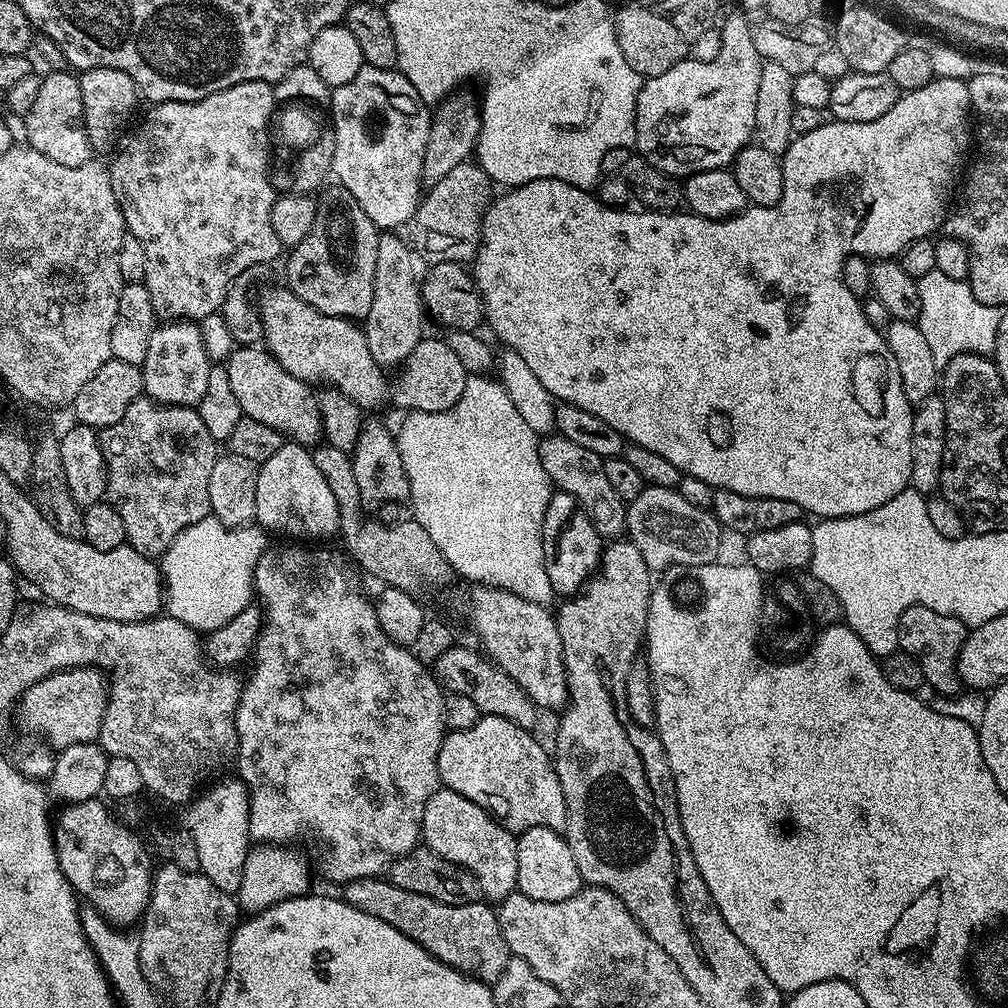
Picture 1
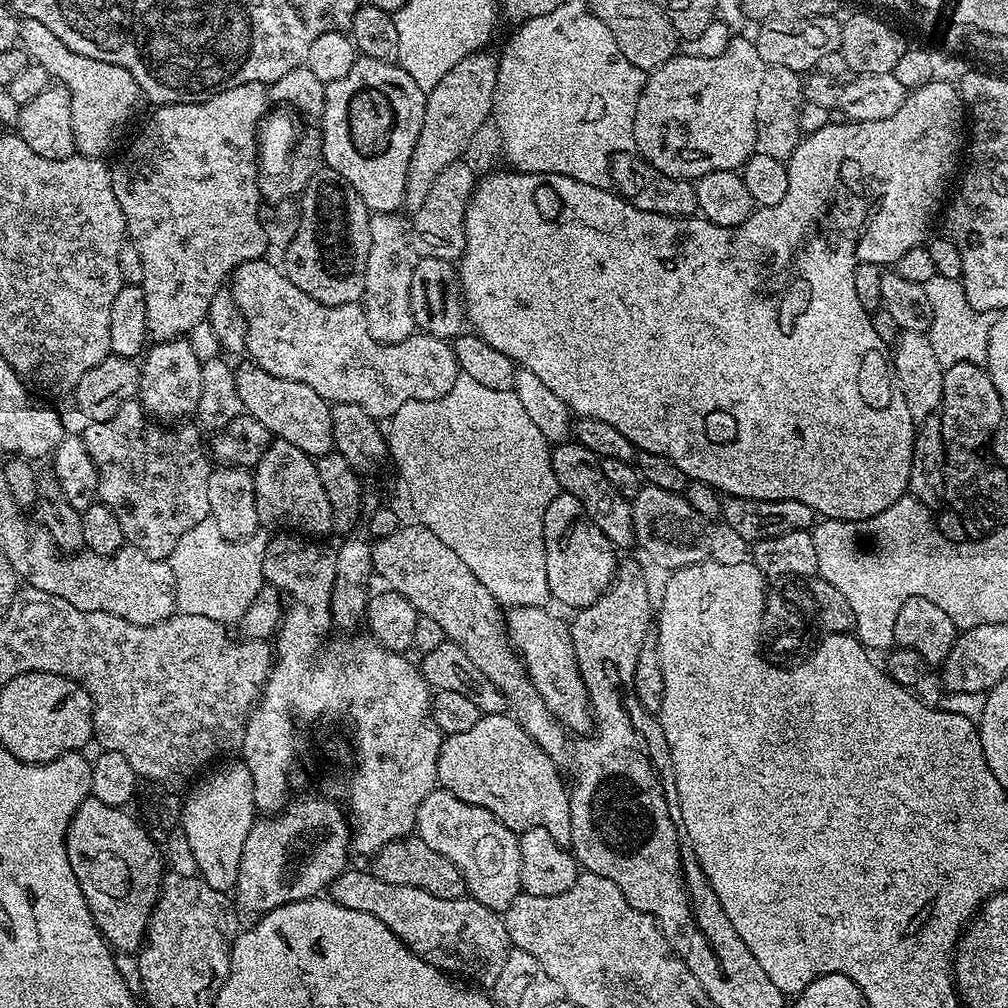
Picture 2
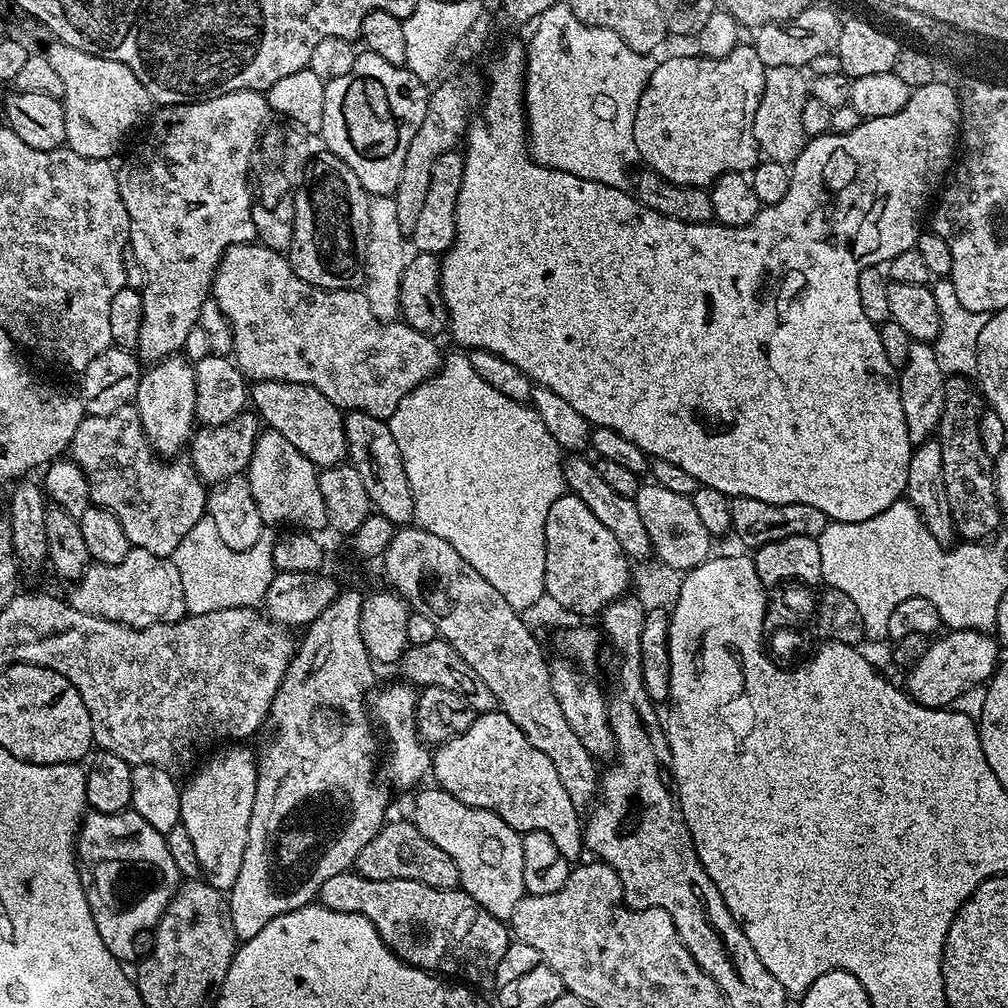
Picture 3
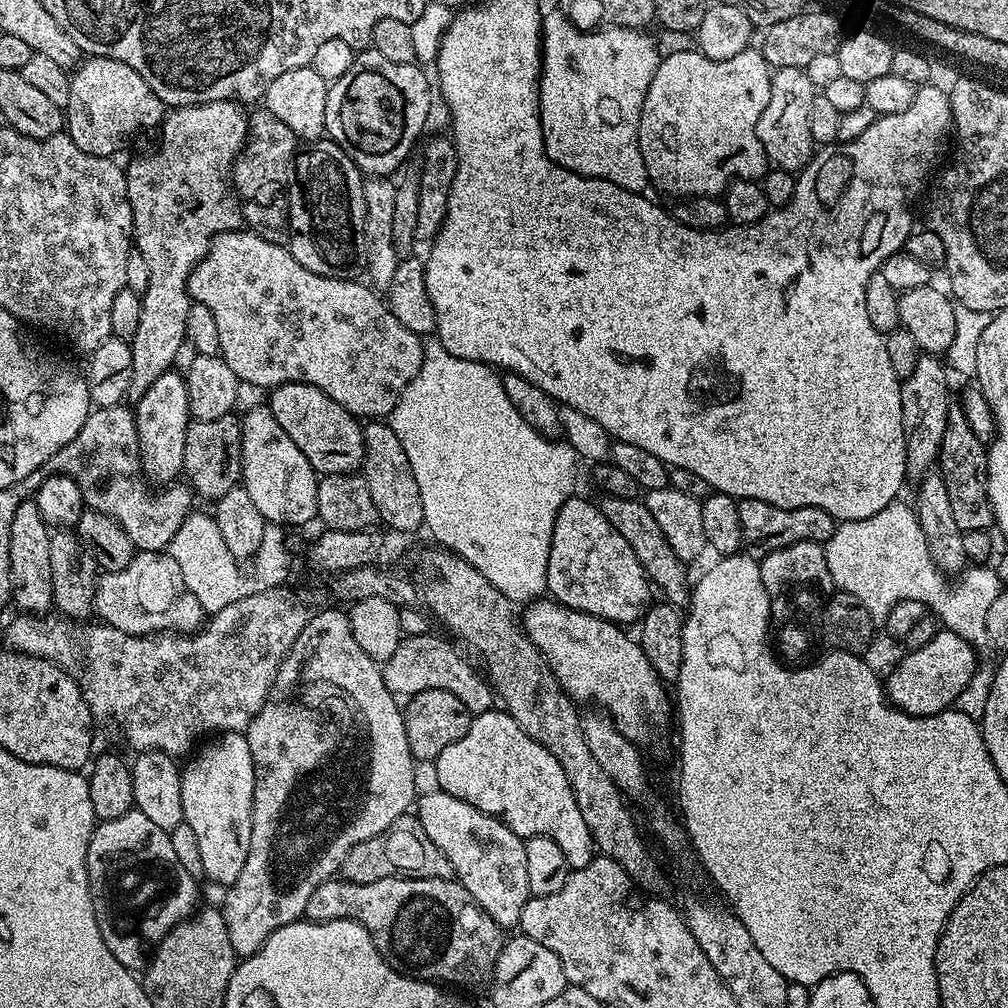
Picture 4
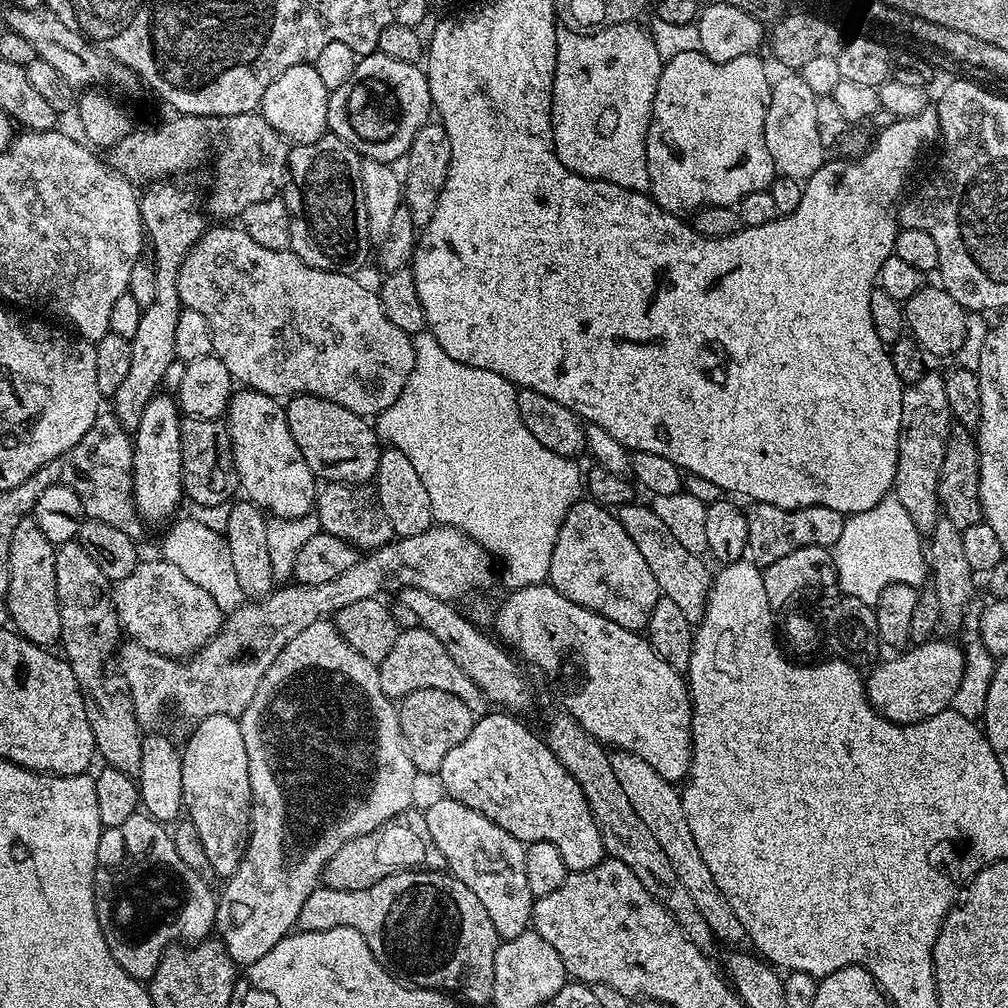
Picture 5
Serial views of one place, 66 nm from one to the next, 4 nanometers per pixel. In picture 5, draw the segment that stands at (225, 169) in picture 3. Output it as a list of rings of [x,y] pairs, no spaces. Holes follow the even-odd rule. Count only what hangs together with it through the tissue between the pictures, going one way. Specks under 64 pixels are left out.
[[[153,182],[139,193],[140,221],[144,223],[144,234],[150,252],[152,248],[150,263],[154,268],[154,302],[143,308],[142,322],[138,322],[138,334],[134,334],[131,341],[130,370],[118,390],[110,397],[110,410],[129,434],[135,433],[138,422],[142,422],[146,406],[163,385],[166,370],[170,370],[170,366],[177,360],[174,329],[182,307],[178,298],[178,270],[188,251],[206,231],[206,216],[202,211],[201,199],[199,202],[190,189],[172,183],[176,182]]]

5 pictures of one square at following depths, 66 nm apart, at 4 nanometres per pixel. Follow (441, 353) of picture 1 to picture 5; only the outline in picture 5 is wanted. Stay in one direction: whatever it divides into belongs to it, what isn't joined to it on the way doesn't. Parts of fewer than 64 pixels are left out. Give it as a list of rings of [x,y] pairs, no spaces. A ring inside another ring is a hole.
[[[209,227],[199,242],[188,251],[178,270],[178,298],[181,305],[190,310],[198,310],[198,314],[205,316],[206,322],[210,322],[212,351],[218,359],[226,362],[226,370],[230,370],[233,381],[245,389],[277,398],[302,395],[326,398],[330,402],[338,402],[338,406],[346,406],[346,410],[365,418],[375,418],[390,406],[394,406],[398,394],[402,394],[402,390],[414,370],[414,346],[412,337],[406,335],[402,330],[398,330],[398,326],[394,326],[394,322],[390,322],[390,318],[386,318],[380,305],[379,295],[373,289],[371,292],[366,285],[359,284],[354,277],[348,276],[352,274],[347,271],[331,272],[315,268],[302,262],[302,258],[298,258],[290,250],[286,252],[266,250],[266,246],[254,242],[254,238],[250,238],[250,234],[246,234],[243,227],[235,227]]]

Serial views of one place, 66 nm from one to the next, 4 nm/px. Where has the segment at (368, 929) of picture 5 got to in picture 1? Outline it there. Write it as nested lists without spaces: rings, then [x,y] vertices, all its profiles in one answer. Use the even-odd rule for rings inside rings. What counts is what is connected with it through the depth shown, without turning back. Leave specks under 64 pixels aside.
[[[374,876],[343,885],[342,899],[354,906],[354,910],[362,910],[362,914],[370,914],[394,926],[394,930],[418,942],[418,946],[422,946],[422,950],[429,952],[435,960],[441,960],[465,976],[473,976],[492,986],[502,970],[506,970],[510,955],[506,938],[502,938],[496,908],[487,903],[450,906],[446,902],[434,902],[434,898],[426,898],[422,894],[410,894],[410,890],[394,886],[387,878]]]

